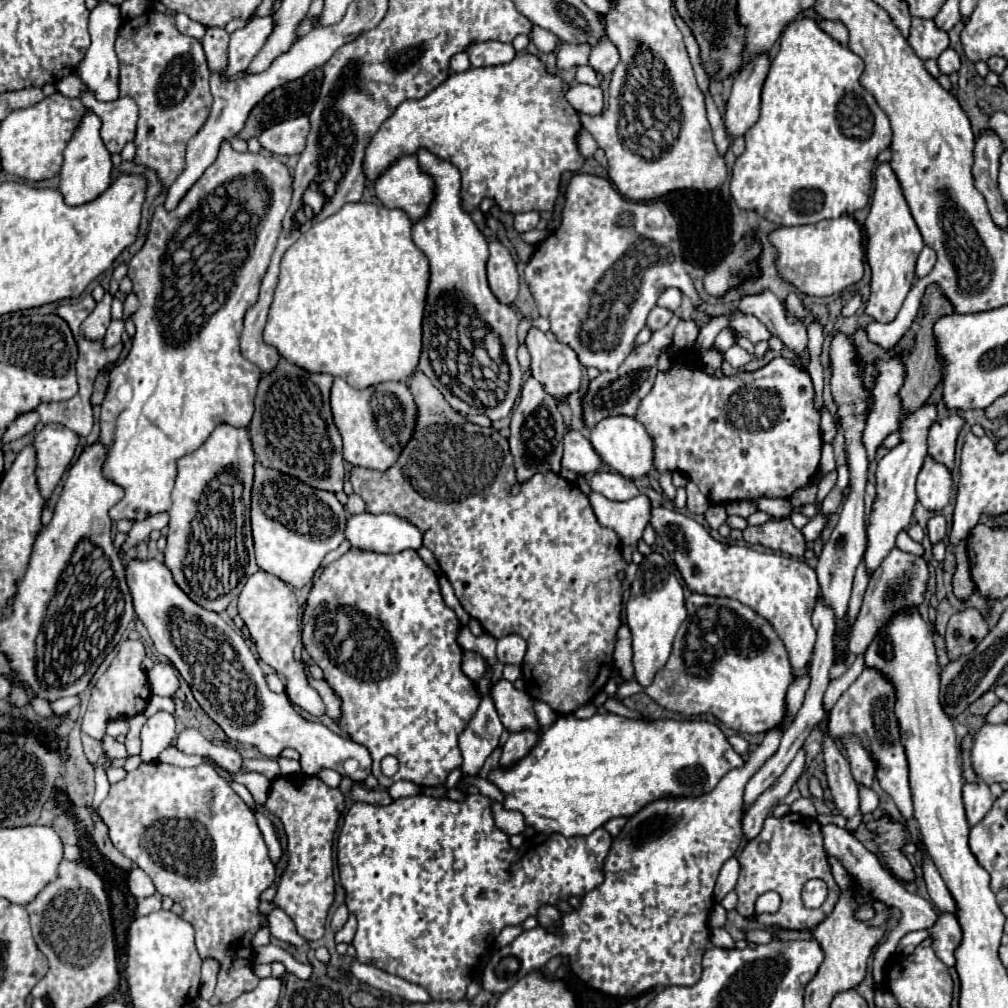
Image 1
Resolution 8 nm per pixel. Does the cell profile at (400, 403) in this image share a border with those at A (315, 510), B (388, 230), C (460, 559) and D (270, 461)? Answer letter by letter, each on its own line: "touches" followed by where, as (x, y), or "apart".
A: apart
B: touches (370, 385)
C: touches (406, 443)
D: touches (334, 421)

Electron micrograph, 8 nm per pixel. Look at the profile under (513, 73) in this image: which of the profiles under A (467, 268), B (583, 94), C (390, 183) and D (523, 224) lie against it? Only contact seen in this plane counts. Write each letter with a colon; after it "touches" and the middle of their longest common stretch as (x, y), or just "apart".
A: touches (455, 167)
B: touches (569, 102)
C: touches (390, 165)
D: touches (527, 211)

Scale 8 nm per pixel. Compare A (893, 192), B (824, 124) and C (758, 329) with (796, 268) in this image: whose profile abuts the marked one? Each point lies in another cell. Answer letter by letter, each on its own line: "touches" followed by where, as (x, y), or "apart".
A: touches (864, 243)
B: touches (815, 223)
C: apart

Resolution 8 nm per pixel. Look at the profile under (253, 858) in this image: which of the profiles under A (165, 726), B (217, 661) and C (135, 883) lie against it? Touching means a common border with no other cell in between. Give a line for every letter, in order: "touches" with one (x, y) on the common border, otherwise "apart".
A: touches (149, 762)
B: apart
C: touches (147, 875)

